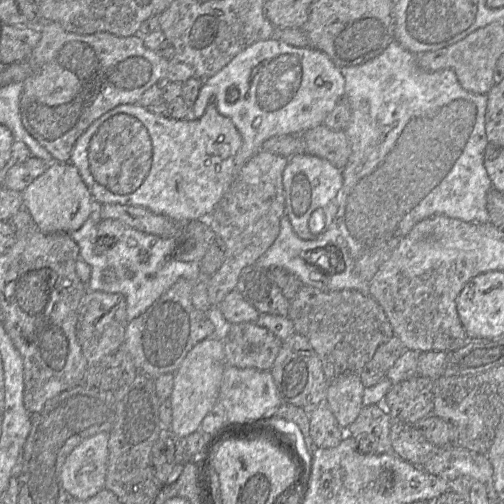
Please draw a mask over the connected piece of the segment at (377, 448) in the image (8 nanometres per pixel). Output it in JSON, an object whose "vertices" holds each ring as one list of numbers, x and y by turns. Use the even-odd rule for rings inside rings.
{"vertices":[[382,404,363,406,346,431,357,443,360,454,391,453,391,417]]}

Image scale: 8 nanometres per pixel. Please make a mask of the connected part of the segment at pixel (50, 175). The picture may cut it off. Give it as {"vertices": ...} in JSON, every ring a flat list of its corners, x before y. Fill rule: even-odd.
{"vertices":[[52,162,45,172,21,193,23,207,29,212,43,233,71,233,79,229,91,216,94,199,82,180,78,169,70,162]]}

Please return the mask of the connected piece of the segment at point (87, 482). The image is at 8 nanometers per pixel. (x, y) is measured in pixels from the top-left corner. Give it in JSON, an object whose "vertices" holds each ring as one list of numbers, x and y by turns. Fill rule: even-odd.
{"vertices":[[109,432,90,436,67,456,61,469,61,481,72,497,86,500,105,488,109,437]]}

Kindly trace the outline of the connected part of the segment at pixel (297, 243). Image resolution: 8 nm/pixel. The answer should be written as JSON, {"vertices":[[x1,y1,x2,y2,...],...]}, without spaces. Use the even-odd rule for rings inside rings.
{"vertices":[[394,40,394,41,393,41,393,42,392,42,392,43,390,43,390,44,389,44,389,45,388,45,388,47,387,47,387,48,386,48,386,49,385,49,385,50,384,50,384,51,383,51,383,52,382,52,382,53,381,53,381,54,380,54,380,55,378,55,378,56,377,56,377,57,375,57,375,58,373,58,373,59,371,59,371,60,369,60,369,61,367,61,367,62,365,62,365,63,362,63,362,64,360,64,360,65,356,65,356,66,345,66,345,67,340,67,340,72,341,72,341,74,342,74,342,75,343,75,343,77,344,77,344,79,345,79,345,92,344,92,344,99,346,99,346,101,347,101,347,102,348,102,348,103,349,103,349,106,350,106,350,109,351,109,351,120,350,120,350,122,349,122,349,125,348,125,348,126,347,126,347,128,346,128,346,129,345,129,345,130,344,130,344,131,345,131,345,133,346,133,346,136,347,136,347,138,348,138,348,140,349,140,349,142,350,142,350,145,351,145,351,155,350,155,350,157,349,157,349,160,348,160,348,162,347,162,347,164,346,164,346,166,345,166,345,167,344,167,344,168,343,168,343,169,342,169,342,176,343,176,343,185,342,185,342,187,341,187,341,189,340,189,340,190,339,190,339,192,338,192,338,195,337,195,337,213,336,213,336,215,335,215,335,217,334,217,334,219,333,219,333,221,332,221,332,223,331,223,331,225,330,225,330,226,329,226,329,228,328,228,328,230,327,230,327,231,326,231,326,232,325,232,325,233,324,233,324,234,323,234,323,236,321,236,321,237,320,237,320,238,318,238,318,239,317,239,317,240,302,240,302,239,300,239,300,238,299,238,299,237,298,237,298,236,297,236,297,235,296,235,296,233,295,233,295,232,294,232,294,230,293,230,293,228,292,228,292,226,291,226,291,223,290,223,290,221,289,221,289,219,288,219,288,218,287,218,287,216,286,216,286,215,284,215,284,216,283,216,283,217,282,217,282,218,281,218,281,221,280,221,280,231,279,231,279,234,278,234,278,236,277,236,277,238,276,238,276,240,275,240,275,241,274,241,274,243,273,243,273,244,272,244,272,245,271,245,271,246,270,246,270,247,269,247,269,248,268,248,268,250,267,250,267,251,266,251,266,252,265,252,265,253,264,253,264,254,263,254,263,255,262,255,262,256,261,256,261,257,260,257,260,258,258,258,258,259,257,259,257,260,256,260,256,262,255,262,255,263,254,263,254,264,255,264,255,265,257,265,257,266,259,266,259,267,263,267,263,268,266,268,266,269,271,269,271,268,273,268,273,267,281,267,281,268,284,268,284,269,286,269,286,270,288,270,288,271,290,271,290,272,291,272,291,273,293,273,293,274,294,274,294,275,295,275,295,276,296,276,296,277,297,277,297,278,298,278,298,279,299,279,299,281,300,281,300,282,301,282,301,283,302,283,302,285,303,285,303,286,309,286,309,287,314,287,314,288,316,288,316,289,320,289,320,290,329,290,329,291,340,291,340,290,357,290,357,291,360,291,360,292,367,292,367,291,368,291,368,287,369,287,369,283,370,283,370,281,371,281,371,279,372,279,372,278,373,278,373,276,374,276,374,275,375,275,375,273,376,273,376,272,377,272,377,271,378,271,378,269,379,269,379,267,380,267,380,266,381,266,381,265,382,265,382,264,383,264,383,263,384,263,384,262,385,262,385,261,386,261,386,260,388,260,388,259,389,259,389,257,390,257,390,256,391,256,391,254,392,254,392,253,393,253,393,251,394,251,394,250,395,250,395,249,396,249,396,247,397,247,397,246,398,246,398,244,399,244,399,243,400,243,400,241,401,241,401,240,402,240,402,239,403,239,403,238,404,238,404,237,405,237,405,236,406,236,406,235,407,235,407,234,408,234,408,233,409,233,409,232,410,232,410,231,411,231,411,229,412,229,412,228,413,228,413,227,414,227,414,226,415,226,415,225,416,225,416,224,417,224,417,223,418,223,418,222,420,222,420,221,421,221,421,220,423,220,423,219,426,219,426,218,429,218,429,217,432,217,432,216,436,216,436,215,444,215,444,216,448,216,448,217,451,217,451,218,454,218,454,219,459,219,459,220,463,220,463,221,466,221,466,222,477,222,477,223,487,223,487,222,489,222,489,215,488,215,488,211,487,211,487,194,488,194,488,192,489,192,489,191,490,191,490,189,491,189,491,188,492,188,492,184,491,184,491,180,490,180,490,178,489,178,489,176,488,176,488,173,487,173,487,171,486,171,486,168,485,168,485,165,484,165,484,156,485,156,485,152,486,152,486,147,487,147,487,145,488,145,488,139,487,139,487,136,486,136,486,131,485,131,485,115,486,115,486,108,487,108,487,95,486,95,486,94,474,94,474,93,471,93,471,92,468,92,468,91,466,91,466,90,465,90,465,89,464,89,464,88,463,88,463,87,462,87,462,86,461,86,461,84,460,84,460,83,459,83,459,81,458,81,458,78,457,78,457,76,456,76,456,73,455,73,455,72,454,72,454,70,452,70,452,69,444,69,444,70,438,70,438,71,434,71,434,72,427,72,427,71,424,71,424,70,423,70,423,69,421,69,421,68,420,68,420,67,419,67,419,65,418,65,418,63,417,63,417,55,416,55,416,54,414,54,414,53,412,53,412,52,410,52,410,51,409,51,409,50,407,50,407,49,406,49,406,48,404,48,404,47,403,47,403,46,402,46,402,45,401,45,401,44,400,44,400,43,399,43,399,42,398,42,398,41,396,41,396,40],[321,257,327,257,327,258,328,258,328,265,325,265,325,264,324,264,324,263,322,263,322,262,321,262],[332,258,334,258,334,259,335,259,335,263,336,263,336,262,337,262,337,260,339,260,339,261,340,261,340,262,343,262,343,269,342,269,342,271,341,271,341,272,338,272,338,273,334,273,334,272,336,272,336,271,338,271,338,270,339,270,339,269,340,269,340,268,341,268,341,264,339,264,339,265,338,265,338,266,337,266,337,267,336,267,336,268,335,268,335,269,334,269,334,270,332,270,332,267,331,267,331,264,332,264]]}

